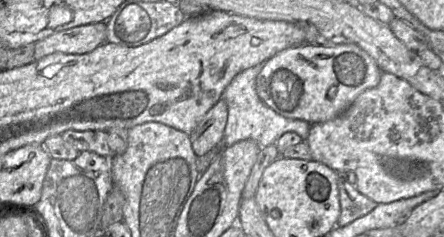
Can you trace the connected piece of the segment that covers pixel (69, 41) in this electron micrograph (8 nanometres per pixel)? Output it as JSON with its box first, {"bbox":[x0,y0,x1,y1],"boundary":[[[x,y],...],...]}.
{"bbox":[35,21,107,59],"boundary":[[[105,21],[89,23],[62,30],[35,42],[35,59],[55,52],[83,54],[107,41]]]}

